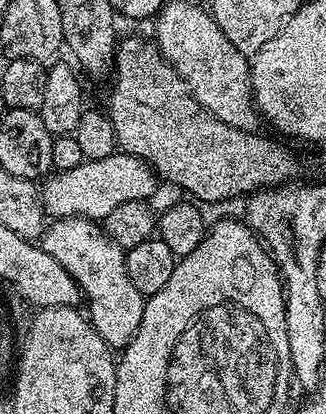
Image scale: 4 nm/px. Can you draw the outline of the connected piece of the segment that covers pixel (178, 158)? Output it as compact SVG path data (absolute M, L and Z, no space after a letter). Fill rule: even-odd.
M130 36L126 41L123 39L116 49L116 70L117 68L118 81L111 86L110 101L104 108L118 135L118 148L150 165L165 183L167 180L168 183L191 192L195 201L205 205L204 203L218 204L233 196L245 197L263 188L285 186L299 179L298 160L284 145L277 144L258 132L245 132L236 126L228 126L204 110L180 74L176 74L174 65L162 57L162 51L153 39L141 40L138 36Z

